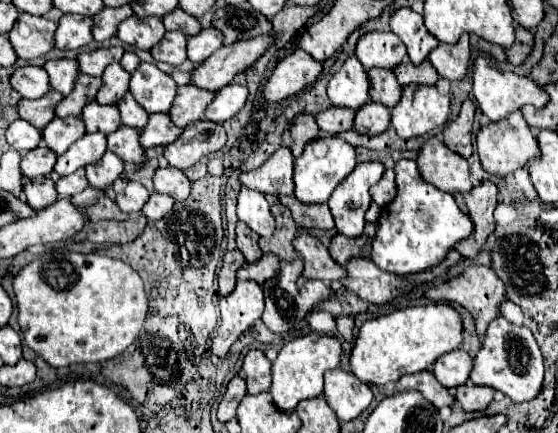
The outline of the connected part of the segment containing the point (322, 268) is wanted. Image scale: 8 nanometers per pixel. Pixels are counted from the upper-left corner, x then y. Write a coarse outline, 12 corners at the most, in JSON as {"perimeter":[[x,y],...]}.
{"perimeter":[[297,236],[303,280],[335,282],[347,272],[313,236]]}

